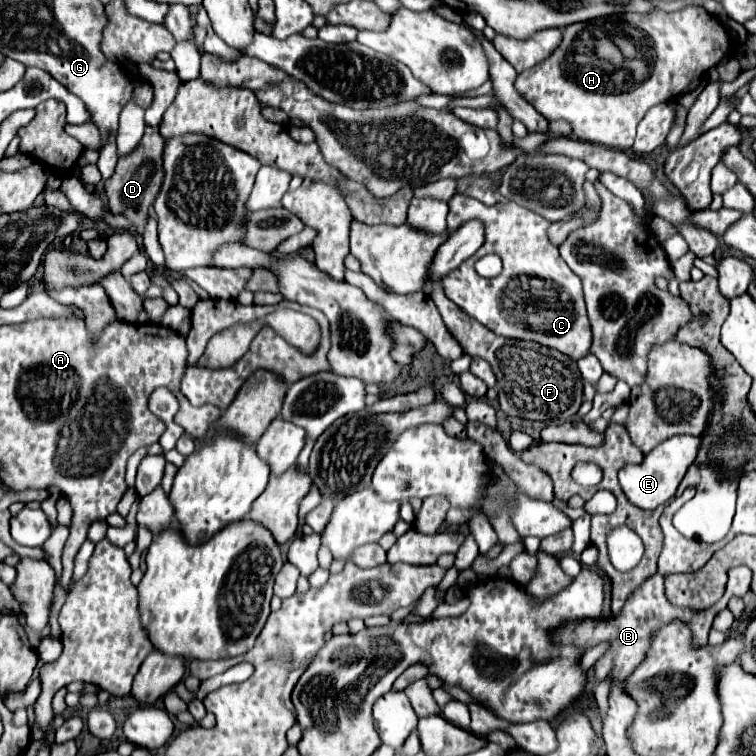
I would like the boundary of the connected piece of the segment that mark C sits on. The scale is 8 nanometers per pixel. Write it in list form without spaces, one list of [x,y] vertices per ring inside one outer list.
[[[454,195],[450,199],[448,227],[456,229],[474,217],[488,223],[488,241],[480,247],[478,259],[488,253],[496,253],[502,257],[504,269],[498,277],[486,279],[476,273],[474,259],[466,259],[460,267],[442,277],[446,297],[498,335],[536,341],[568,355],[574,361],[584,357],[588,353],[592,333],[582,287],[580,279],[572,275],[560,257],[558,247],[548,239],[550,221],[512,201],[486,207],[476,199],[464,199],[464,195]]]

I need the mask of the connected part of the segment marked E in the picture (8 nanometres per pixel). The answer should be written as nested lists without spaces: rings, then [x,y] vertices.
[[[676,435],[670,437],[666,441],[662,441],[658,447],[654,447],[642,463],[638,465],[626,465],[620,469],[620,485],[628,497],[630,503],[634,503],[636,507],[644,509],[644,511],[652,511],[658,505],[668,503],[670,499],[676,497],[676,489],[688,469],[688,465],[692,465],[696,453],[700,447],[700,437],[692,437],[692,435]]]

